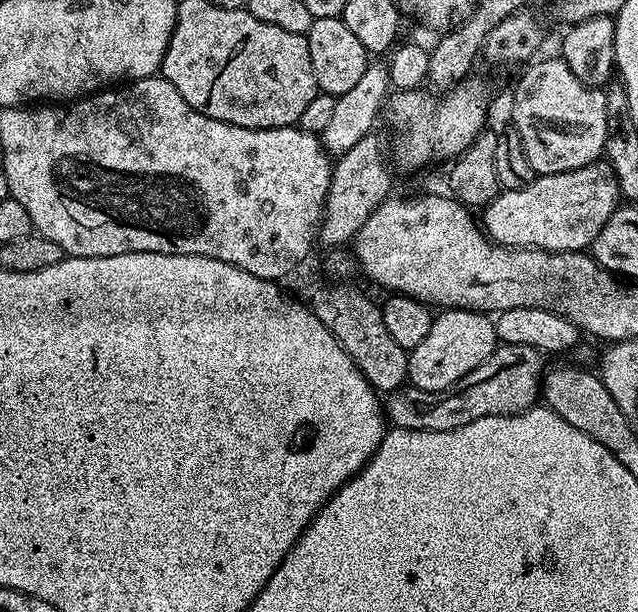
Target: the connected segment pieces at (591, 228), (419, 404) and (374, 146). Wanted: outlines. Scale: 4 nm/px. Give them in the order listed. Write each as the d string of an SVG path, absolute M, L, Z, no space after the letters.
M597 162L562 174L537 175L525 188L501 191L483 209L482 227L492 243L504 244L507 248L582 252L591 249L598 230L602 230L610 214L616 212L621 200L611 164Z
M500 344L492 351L490 358L482 362L466 378L458 378L454 386L439 393L411 386L395 388L387 393L382 407L387 423L394 428L409 428L423 432L454 430L487 416L513 416L515 412L525 412L537 403L542 392L541 349L530 346Z
M370 134L354 142L350 150L335 157L324 212L320 216L318 229L319 243L324 243L325 249L336 250L344 246L347 240L348 243L355 241L362 222L366 222L366 218L381 202L389 199L391 192L388 191L392 188L393 169L390 167L390 160L386 153L389 151L390 144L385 137L383 140L382 137L376 135Z

